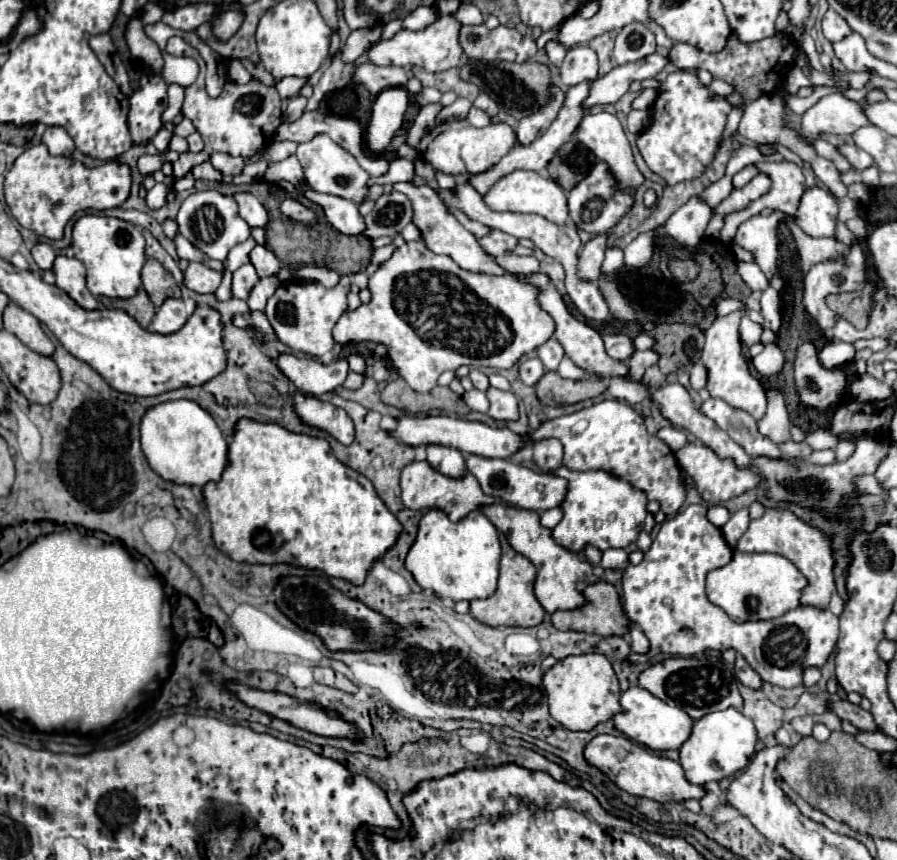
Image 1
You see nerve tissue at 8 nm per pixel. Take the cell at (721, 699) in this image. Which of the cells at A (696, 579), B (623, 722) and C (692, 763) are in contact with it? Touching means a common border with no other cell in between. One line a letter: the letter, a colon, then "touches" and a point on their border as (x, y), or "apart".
A: touches (686, 656)
B: touches (665, 701)
C: touches (719, 710)

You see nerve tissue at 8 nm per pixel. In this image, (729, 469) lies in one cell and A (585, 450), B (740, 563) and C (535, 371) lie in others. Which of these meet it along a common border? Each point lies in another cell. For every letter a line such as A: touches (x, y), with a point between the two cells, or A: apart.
A: touches (676, 461)
B: apart
C: apart

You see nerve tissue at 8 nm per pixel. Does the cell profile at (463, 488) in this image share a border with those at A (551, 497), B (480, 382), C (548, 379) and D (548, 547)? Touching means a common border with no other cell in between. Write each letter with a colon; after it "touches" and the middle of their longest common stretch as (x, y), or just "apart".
A: touches (481, 488)
B: apart
C: apart
D: touches (488, 505)

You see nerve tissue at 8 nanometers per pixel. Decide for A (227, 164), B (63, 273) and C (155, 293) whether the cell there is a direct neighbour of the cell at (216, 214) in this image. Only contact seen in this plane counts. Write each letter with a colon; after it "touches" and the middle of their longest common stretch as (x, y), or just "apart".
A: apart
B: apart
C: apart

